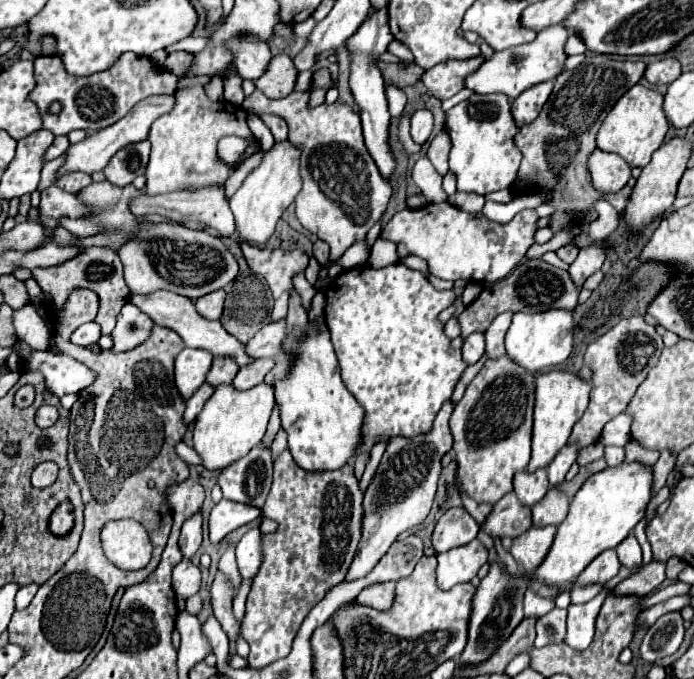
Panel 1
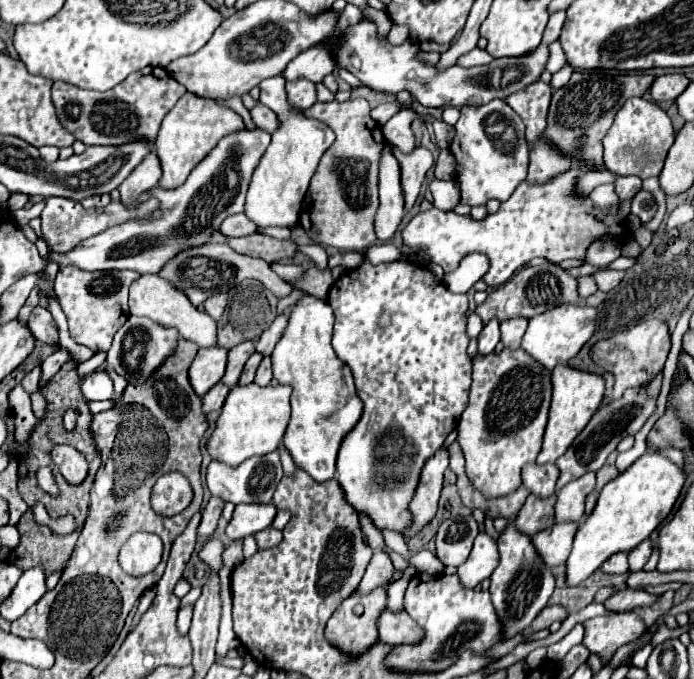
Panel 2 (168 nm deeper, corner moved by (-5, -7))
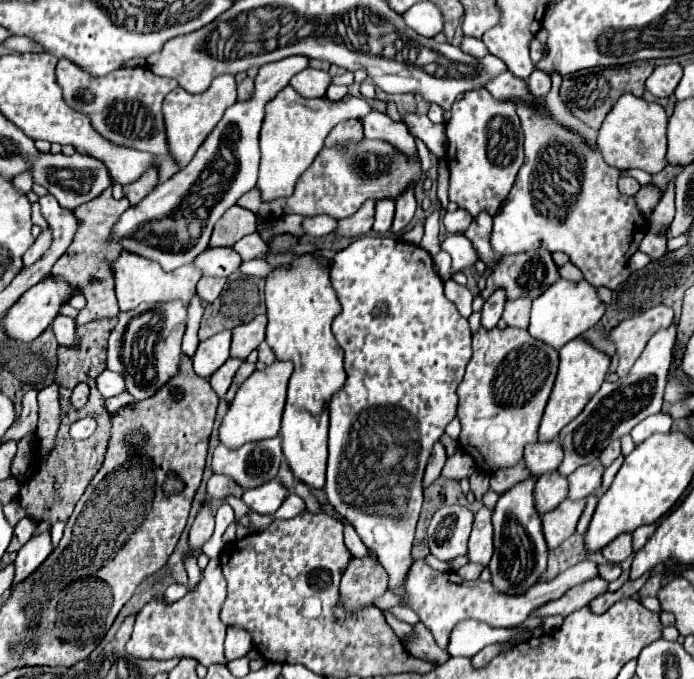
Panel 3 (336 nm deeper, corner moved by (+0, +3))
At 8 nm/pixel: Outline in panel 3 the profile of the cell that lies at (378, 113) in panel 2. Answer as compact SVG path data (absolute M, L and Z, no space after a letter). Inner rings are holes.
M291 86L283 88L281 94L267 104L267 114L261 128L261 166L257 188L261 190L263 200L269 202L273 198L293 194L297 178L311 166L331 128L343 120L363 120L367 112L371 112L371 106L363 98L347 98L337 102L329 102L327 98L307 100Z

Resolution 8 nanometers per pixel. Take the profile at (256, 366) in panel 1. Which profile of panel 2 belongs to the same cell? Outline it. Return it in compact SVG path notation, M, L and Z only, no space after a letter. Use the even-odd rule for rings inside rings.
M266 356L266 358L262 360L262 364L258 366L258 370L256 370L254 384L256 384L256 386L268 386L270 380L272 380L272 368L270 368L270 358Z

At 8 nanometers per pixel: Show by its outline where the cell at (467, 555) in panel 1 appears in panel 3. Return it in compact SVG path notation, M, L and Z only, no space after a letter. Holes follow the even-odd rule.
M481 508L475 514L473 522L473 532L469 538L469 552L467 552L471 562L477 564L489 564L493 556L493 526L491 526L491 510Z

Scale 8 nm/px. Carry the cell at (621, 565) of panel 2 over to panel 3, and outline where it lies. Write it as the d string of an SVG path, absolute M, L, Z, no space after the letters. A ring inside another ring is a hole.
M621 534L621 538L617 538L617 542L611 542L609 546L605 546L603 556L613 562L619 564L623 560L627 560L633 554L633 544L631 544L631 534Z

